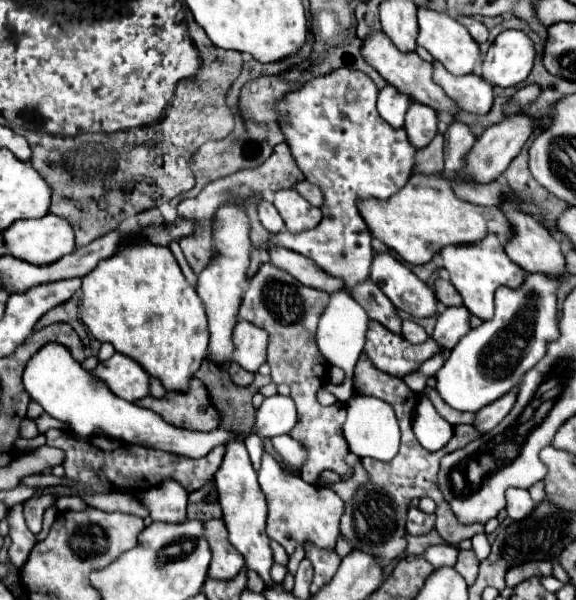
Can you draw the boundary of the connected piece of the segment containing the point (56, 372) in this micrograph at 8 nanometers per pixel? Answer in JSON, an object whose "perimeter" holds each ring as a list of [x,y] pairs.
{"perimeter":[[[45,344],[27,364],[23,374],[23,384],[29,396],[39,402],[47,414],[53,418],[65,422],[71,426],[71,430],[77,436],[93,436],[97,430],[103,430],[111,438],[145,446],[145,448],[157,448],[165,452],[173,452],[187,458],[201,458],[207,456],[215,446],[223,446],[233,438],[247,438],[245,434],[235,434],[231,430],[211,430],[211,432],[193,432],[185,428],[173,428],[161,416],[155,412],[149,412],[147,408],[141,408],[137,404],[125,402],[117,398],[107,386],[93,378],[89,370],[85,370],[77,360],[71,358],[69,350],[61,344]]]}

